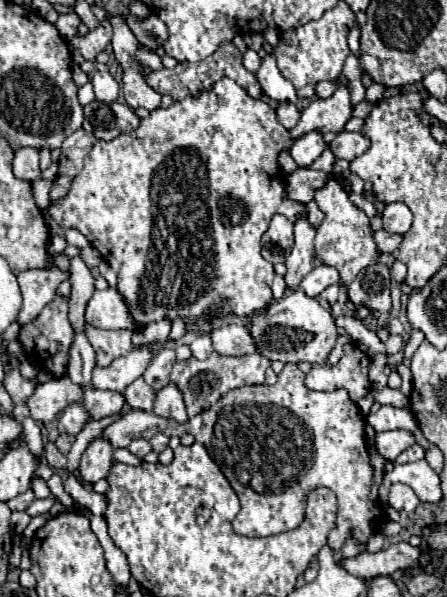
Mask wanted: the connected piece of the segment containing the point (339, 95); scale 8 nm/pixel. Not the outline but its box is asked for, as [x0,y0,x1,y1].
[291,82,351,138]

